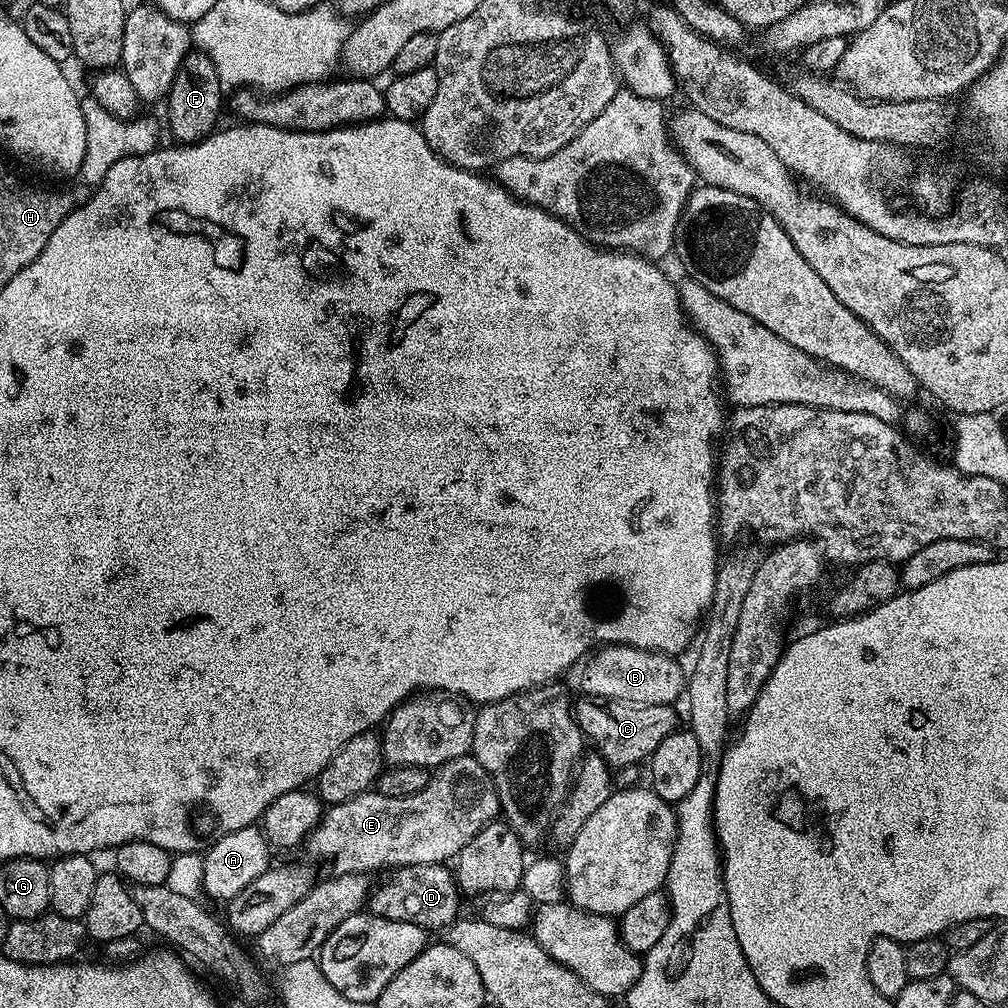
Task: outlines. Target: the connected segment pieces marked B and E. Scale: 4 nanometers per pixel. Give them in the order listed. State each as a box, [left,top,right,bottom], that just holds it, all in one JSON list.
[[580,644,686,706],[306,754,500,876]]

